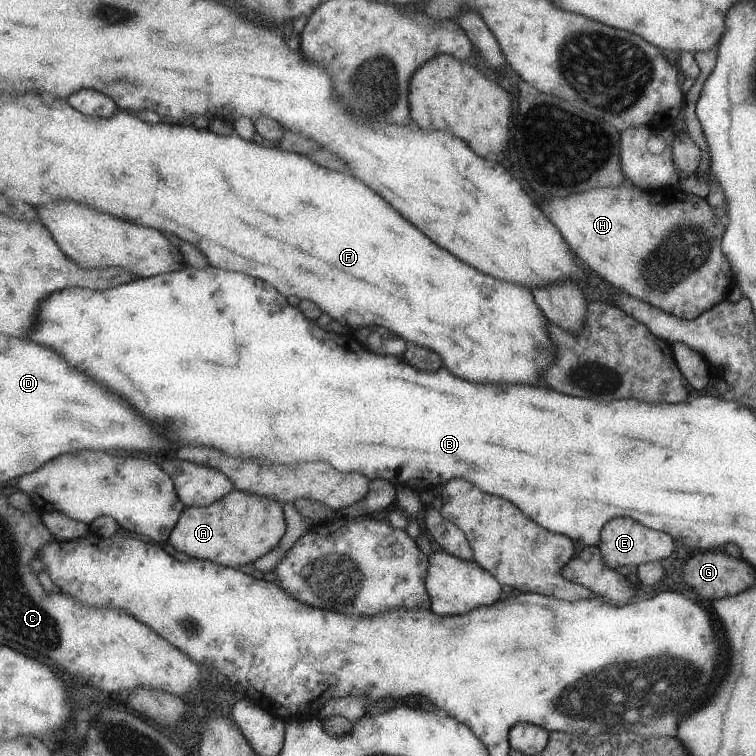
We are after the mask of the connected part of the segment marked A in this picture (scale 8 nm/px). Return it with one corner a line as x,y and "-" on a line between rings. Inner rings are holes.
233,488
209,506
184,508
166,542
193,558
239,568
275,548
285,528
279,502

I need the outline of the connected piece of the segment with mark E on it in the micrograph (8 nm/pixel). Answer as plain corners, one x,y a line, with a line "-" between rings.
613,518
602,526
597,547
601,551
603,562
611,569
626,564
637,566
641,563
667,559
667,556
673,552
671,537
667,533
647,528
630,518

